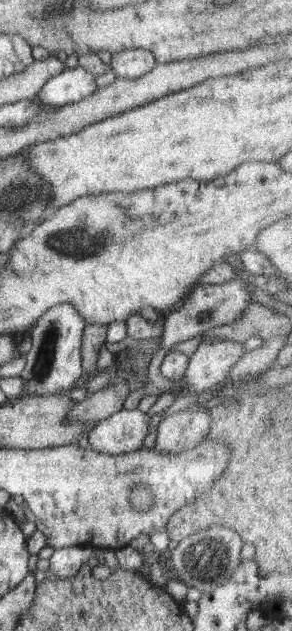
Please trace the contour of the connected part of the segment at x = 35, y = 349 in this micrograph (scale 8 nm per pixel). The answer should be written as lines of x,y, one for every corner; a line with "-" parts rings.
69,302
52,306
35,322
32,330
32,348
25,353
26,366
18,377
25,380
25,390
23,396
43,397
44,395
54,395
56,392
73,387
74,382
80,381
85,376
85,370
82,366
81,346
84,327
86,325
83,316
77,313
76,307

